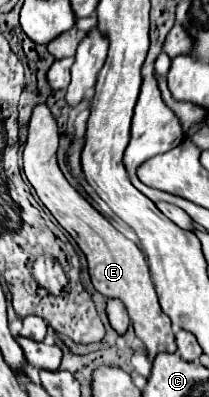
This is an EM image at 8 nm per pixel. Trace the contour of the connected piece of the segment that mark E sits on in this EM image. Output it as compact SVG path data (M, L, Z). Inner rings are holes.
M40 103L32 111L30 127L28 127L28 141L24 147L24 171L30 181L30 185L36 189L40 201L44 207L54 215L54 219L72 235L72 239L78 243L82 253L88 259L90 267L90 279L96 291L100 291L106 297L118 297L124 301L136 337L144 343L148 351L148 359L154 361L158 353L174 353L176 351L175 335L170 329L168 315L160 309L158 295L148 271L148 263L142 255L142 251L126 239L120 231L116 231L88 201L82 197L62 175L58 161L56 161L56 149L58 149L58 125L56 119L46 103Z

